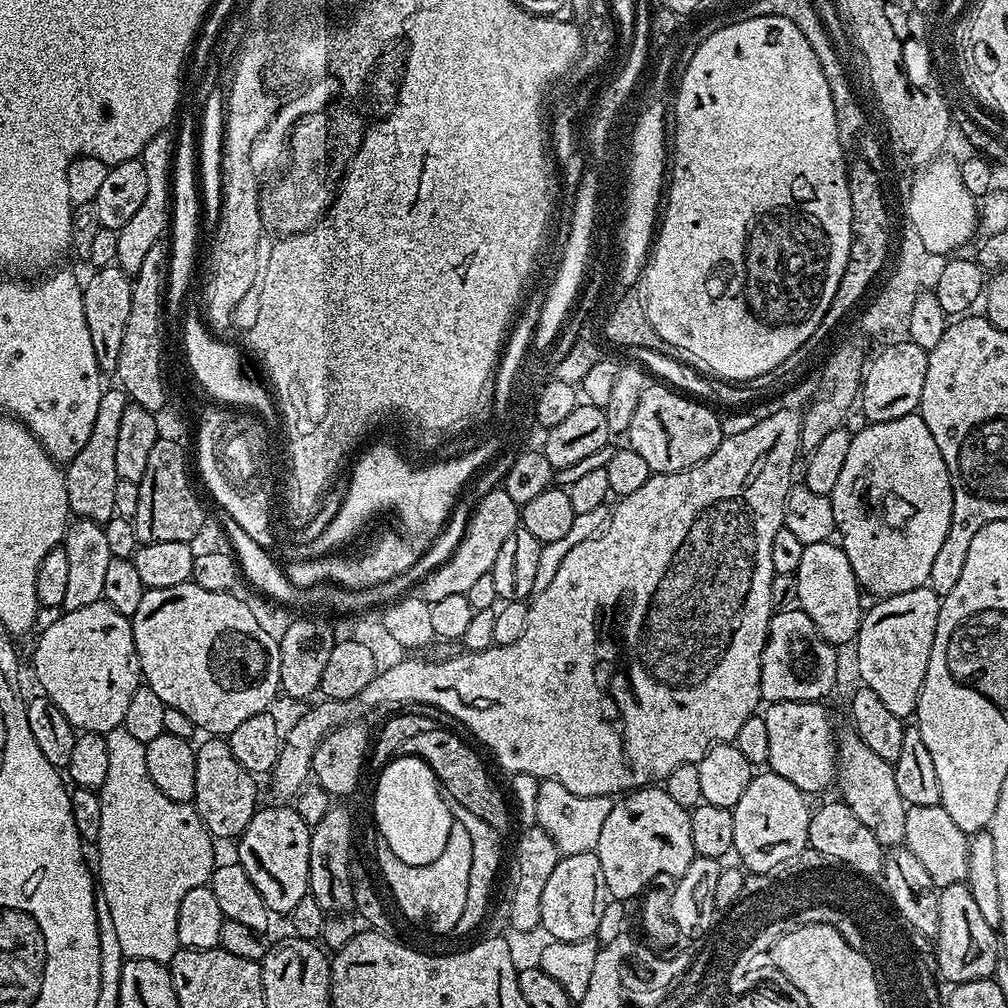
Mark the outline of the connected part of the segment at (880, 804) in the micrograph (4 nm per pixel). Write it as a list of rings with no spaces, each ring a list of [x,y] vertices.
[[[848,730],[838,740],[838,780],[842,802],[878,838],[885,849],[903,845],[906,834],[906,805],[902,794],[898,794],[898,782],[894,782],[894,767],[887,764],[855,731]]]

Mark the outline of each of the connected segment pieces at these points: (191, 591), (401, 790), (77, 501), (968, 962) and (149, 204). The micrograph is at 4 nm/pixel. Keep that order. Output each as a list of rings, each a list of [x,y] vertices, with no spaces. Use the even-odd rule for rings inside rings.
[[[191,582],[149,588],[130,619],[143,683],[158,694],[166,708],[182,710],[201,733],[228,738],[242,722],[273,707],[272,699],[280,692],[280,641],[260,625],[251,606],[236,594],[202,590]]]
[[[404,756],[388,761],[379,769],[380,777],[376,780],[376,793],[372,796],[372,812],[376,815],[376,828],[379,839],[390,845],[393,855],[401,863],[410,863],[411,866],[426,866],[434,862],[446,847],[448,839],[454,836],[449,813],[446,808],[449,801],[442,791],[440,781],[436,779],[434,770],[426,761],[416,756]]]
[[[119,386],[104,388],[102,398],[98,402],[98,415],[94,418],[94,430],[90,430],[90,438],[73,460],[67,461],[64,481],[66,482],[66,498],[68,510],[73,517],[82,520],[93,520],[96,524],[105,525],[116,516],[114,510],[114,486],[118,479],[114,457],[118,447],[118,430],[121,429],[122,414],[129,406],[128,395]]]
[[[967,883],[951,884],[939,889],[938,934],[934,938],[937,970],[941,981],[949,980],[955,986],[989,979],[996,971],[996,962],[1002,952],[998,947],[998,932],[982,918],[974,894]]]
[[[165,130],[154,134],[144,148],[142,161],[147,175],[147,193],[142,206],[124,226],[117,231],[117,254],[115,263],[127,276],[135,277],[142,270],[142,262],[154,242],[158,242],[170,228],[170,177],[173,170],[173,156],[176,153],[177,137]]]

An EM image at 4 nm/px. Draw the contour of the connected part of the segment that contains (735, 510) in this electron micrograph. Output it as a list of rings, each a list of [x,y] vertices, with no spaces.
[[[784,408],[781,412],[772,412],[769,416],[761,415],[756,426],[745,430],[742,434],[733,434],[725,436],[721,440],[718,450],[714,450],[714,454],[710,454],[710,458],[706,458],[702,462],[698,462],[692,468],[683,468],[681,472],[657,472],[647,480],[638,490],[634,490],[634,494],[629,496],[619,497],[615,501],[616,509],[611,509],[608,517],[608,523],[604,525],[599,535],[591,536],[586,542],[578,542],[578,546],[574,546],[574,550],[570,550],[570,554],[566,554],[566,558],[562,558],[562,566],[558,566],[558,574],[554,574],[554,582],[550,582],[550,586],[546,586],[546,590],[535,593],[531,597],[528,604],[528,613],[526,614],[526,630],[522,630],[522,638],[518,638],[518,642],[513,644],[497,644],[488,648],[485,652],[468,652],[464,656],[452,656],[449,660],[444,660],[441,664],[435,664],[434,661],[428,660],[411,660],[405,658],[400,661],[398,666],[391,667],[385,672],[377,672],[376,676],[370,682],[370,686],[366,686],[366,690],[362,690],[354,698],[346,698],[345,700],[329,700],[321,699],[321,704],[316,704],[309,710],[305,716],[300,716],[292,724],[292,729],[287,730],[280,745],[280,756],[277,759],[276,765],[273,768],[270,779],[272,779],[272,792],[277,801],[292,802],[300,795],[305,784],[309,783],[312,776],[312,752],[319,746],[324,737],[332,731],[333,728],[341,728],[343,724],[350,724],[361,719],[360,712],[372,712],[375,708],[380,708],[383,704],[400,704],[396,706],[420,706],[416,704],[433,704],[440,712],[445,712],[448,716],[453,716],[460,724],[465,724],[486,747],[492,751],[492,756],[508,771],[508,774],[530,774],[536,777],[537,780],[557,780],[562,782],[562,786],[566,786],[566,790],[574,790],[574,794],[582,794],[583,796],[611,796],[617,794],[627,794],[637,788],[646,788],[655,785],[657,782],[663,782],[670,774],[670,770],[674,770],[683,764],[699,764],[702,757],[705,756],[714,744],[726,744],[735,741],[738,730],[742,730],[746,720],[751,716],[757,715],[758,709],[762,704],[760,694],[760,679],[762,678],[762,650],[764,643],[768,637],[768,624],[772,621],[773,606],[770,598],[770,586],[772,585],[772,577],[776,575],[774,570],[774,561],[770,558],[770,549],[774,542],[774,534],[778,534],[778,530],[784,527],[784,511],[786,510],[786,498],[788,491],[794,487],[792,480],[792,467],[796,464],[796,455],[801,455],[800,447],[800,416],[797,413],[792,413],[790,409]]]

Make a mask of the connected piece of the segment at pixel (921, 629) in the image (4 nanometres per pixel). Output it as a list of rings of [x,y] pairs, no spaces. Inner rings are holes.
[[[927,586],[906,590],[906,594],[894,594],[877,599],[876,605],[865,611],[864,619],[860,622],[860,629],[854,641],[856,668],[860,671],[859,683],[863,687],[874,690],[879,700],[901,718],[911,717],[915,713],[916,703],[926,678],[926,666],[930,662],[930,650],[934,646],[940,601],[941,597]]]

